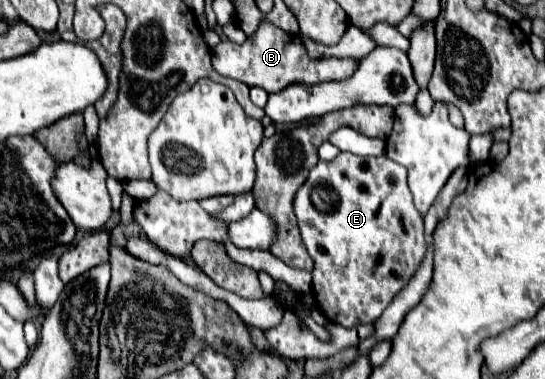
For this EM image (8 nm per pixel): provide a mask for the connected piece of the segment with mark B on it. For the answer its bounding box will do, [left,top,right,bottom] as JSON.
[213,21,357,93]

